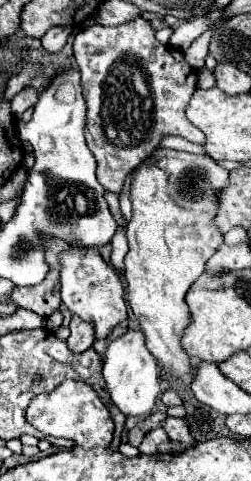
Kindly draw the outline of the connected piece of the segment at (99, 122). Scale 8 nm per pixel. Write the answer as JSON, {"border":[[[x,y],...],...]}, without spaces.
{"border":[[[137,17],[117,27],[87,27],[75,35],[73,53],[81,71],[83,97],[87,101],[85,139],[87,147],[97,159],[97,181],[107,191],[121,195],[125,187],[125,177],[155,151],[163,135],[181,135],[197,145],[205,143],[203,131],[193,127],[193,123],[185,115],[187,101],[199,85],[197,71],[189,67],[181,51],[173,47],[169,51],[167,45],[161,45],[155,39],[153,27],[145,19]]]}

